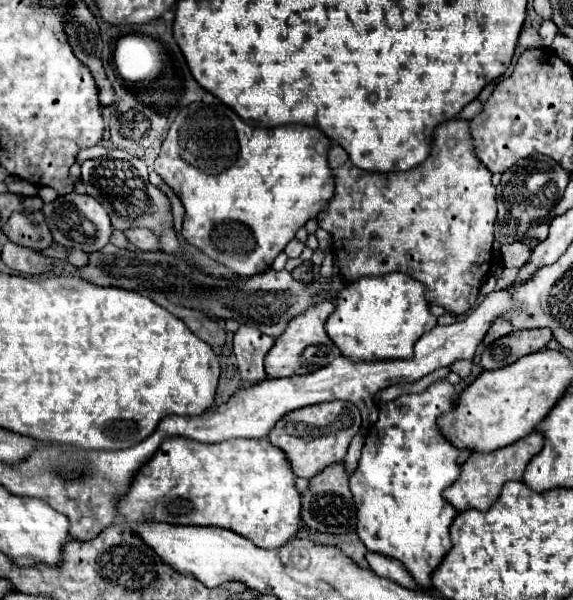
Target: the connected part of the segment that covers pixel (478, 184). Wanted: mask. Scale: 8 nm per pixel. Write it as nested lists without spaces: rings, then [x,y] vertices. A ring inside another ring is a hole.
[[[450,119],[444,121],[436,133],[434,133],[434,145],[430,151],[430,157],[408,171],[390,171],[390,173],[368,173],[364,169],[358,169],[352,165],[348,153],[344,151],[344,147],[340,147],[338,143],[332,143],[330,151],[328,151],[328,163],[334,171],[334,179],[336,179],[336,195],[334,199],[328,203],[328,207],[318,215],[318,225],[328,231],[332,235],[332,253],[338,259],[340,265],[340,275],[344,277],[344,281],[352,283],[360,277],[382,277],[388,273],[408,273],[410,277],[418,279],[420,283],[426,285],[428,293],[426,299],[434,305],[442,305],[446,307],[450,313],[454,315],[464,315],[468,309],[472,309],[478,301],[478,293],[480,293],[480,285],[486,279],[486,275],[490,273],[490,261],[492,261],[492,243],[494,243],[494,221],[496,221],[496,187],[492,185],[492,173],[486,169],[486,165],[476,157],[474,151],[474,139],[470,133],[470,121],[466,119]]]

